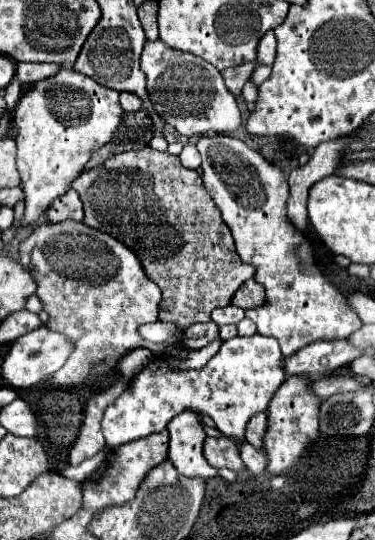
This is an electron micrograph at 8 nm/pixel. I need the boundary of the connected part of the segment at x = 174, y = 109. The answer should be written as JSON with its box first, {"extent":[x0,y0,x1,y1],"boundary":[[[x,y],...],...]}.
{"extent":[140,40,242,138],"boundary":[[[146,40],[140,58],[140,68],[146,74],[148,96],[156,112],[164,118],[164,122],[172,124],[180,134],[192,138],[216,132],[220,134],[232,132],[240,126],[242,120],[236,98],[224,86],[222,74],[206,60],[190,52],[174,50],[166,46],[162,40],[156,42]]]}

